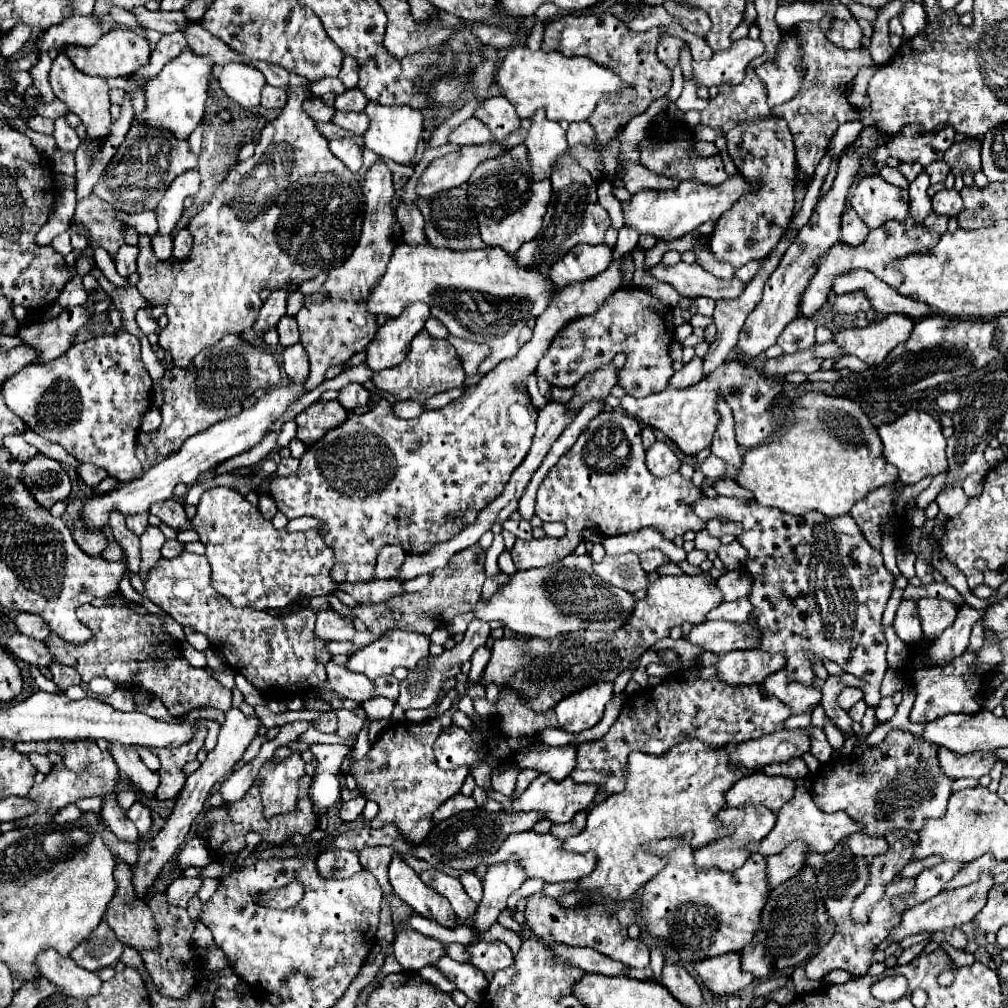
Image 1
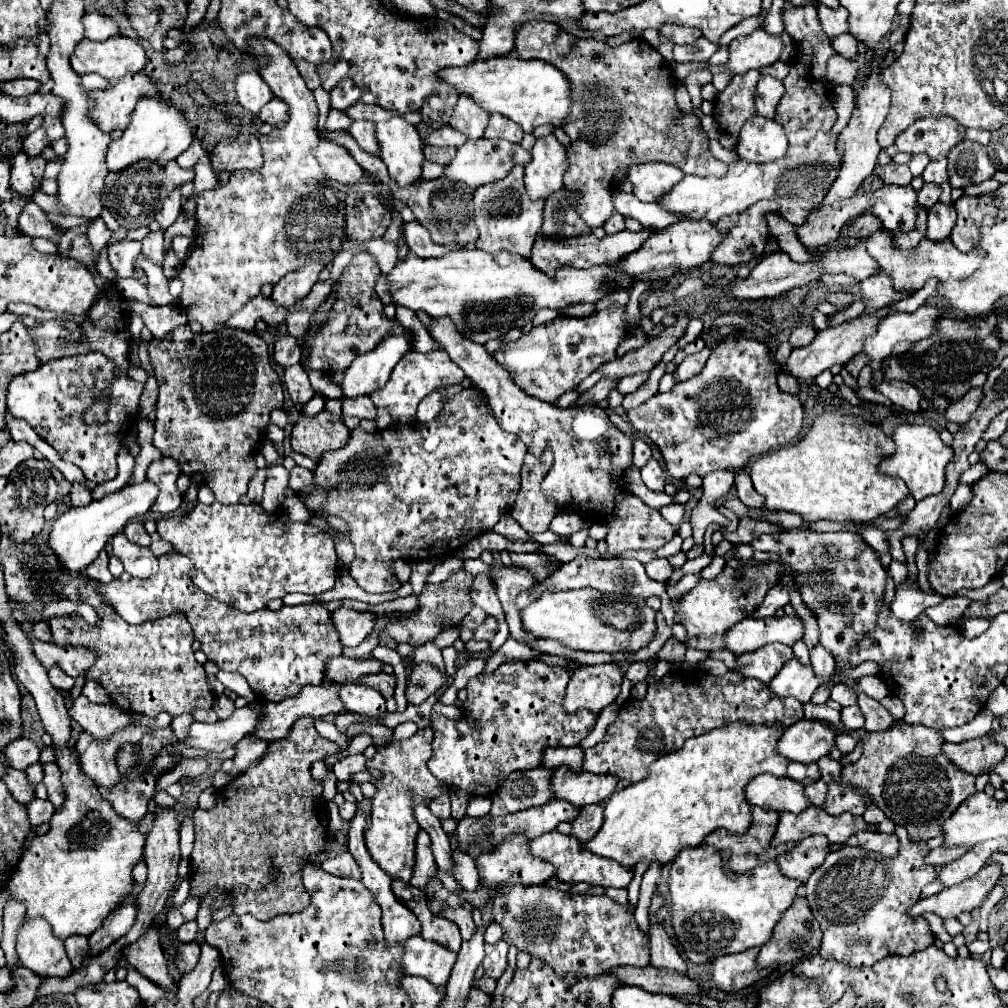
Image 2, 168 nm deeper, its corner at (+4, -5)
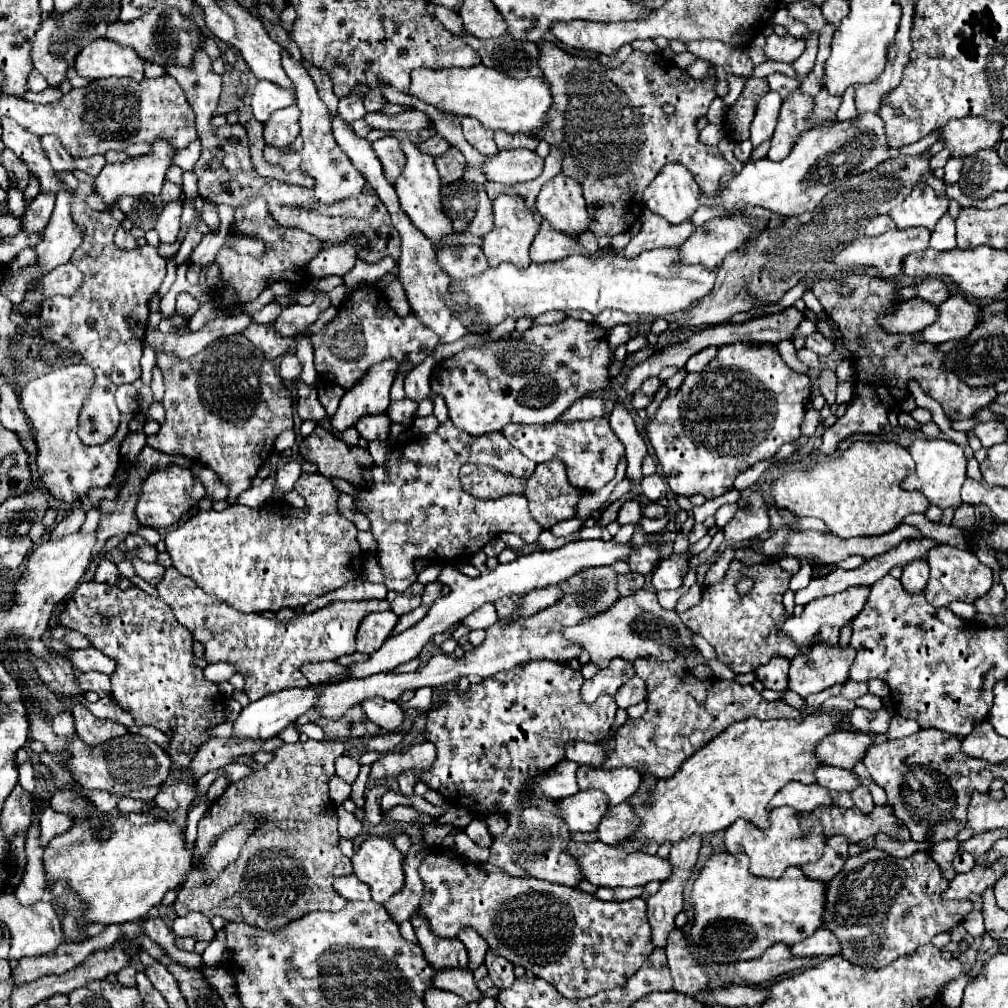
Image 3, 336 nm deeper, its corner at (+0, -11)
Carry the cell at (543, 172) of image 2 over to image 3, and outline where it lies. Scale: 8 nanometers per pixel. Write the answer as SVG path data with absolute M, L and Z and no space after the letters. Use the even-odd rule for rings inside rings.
M553 178L537 196L537 212L557 230L569 238L587 232L591 216L577 182L571 178Z

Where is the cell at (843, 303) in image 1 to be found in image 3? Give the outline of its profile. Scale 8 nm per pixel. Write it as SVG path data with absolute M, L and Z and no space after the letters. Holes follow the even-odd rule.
M925 278L923 282L917 284L917 296L925 298L927 302L935 302L935 304L943 304L949 298L949 288L943 280L939 278Z

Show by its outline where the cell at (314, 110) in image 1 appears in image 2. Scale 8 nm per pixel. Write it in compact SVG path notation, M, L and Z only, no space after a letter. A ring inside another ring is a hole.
M329 110L327 114L327 120L325 120L325 130L333 132L333 130L347 130L351 124L351 118L347 118L343 112L339 110Z

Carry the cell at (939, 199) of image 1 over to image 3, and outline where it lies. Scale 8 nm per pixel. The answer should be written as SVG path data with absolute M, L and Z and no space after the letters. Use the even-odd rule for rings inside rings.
M945 214L937 222L935 230L931 232L931 248L945 252L945 250L951 250L955 246L957 246L955 244L955 220L949 214Z

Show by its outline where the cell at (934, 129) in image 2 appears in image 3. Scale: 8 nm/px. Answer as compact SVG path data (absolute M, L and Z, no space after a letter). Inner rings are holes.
M967 116L953 120L941 128L941 138L951 156L969 156L985 148L995 148L1001 142L1001 124L989 122L983 116Z

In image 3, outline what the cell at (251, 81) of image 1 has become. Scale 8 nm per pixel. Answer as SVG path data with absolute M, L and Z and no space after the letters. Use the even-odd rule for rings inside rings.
M267 80L257 82L253 100L251 100L251 108L253 108L253 116L259 122L267 122L273 112L293 106L293 104L295 104L295 92L275 86L273 82L267 82Z

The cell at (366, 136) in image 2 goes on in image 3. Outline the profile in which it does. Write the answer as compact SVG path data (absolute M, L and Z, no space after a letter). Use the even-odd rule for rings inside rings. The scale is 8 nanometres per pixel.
M385 136L385 138L379 138L377 142L373 142L373 150L383 164L385 178L391 184L395 184L395 180L399 178L399 174L403 172L403 166L405 166L405 152L401 148L401 142L395 136Z

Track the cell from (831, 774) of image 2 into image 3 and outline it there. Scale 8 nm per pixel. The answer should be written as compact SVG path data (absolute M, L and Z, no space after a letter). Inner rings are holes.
M865 786L865 790L853 790L851 796L853 796L853 802L855 802L855 806L857 806L859 810L871 812L871 810L875 808L875 802L871 800L871 792L867 790L867 786Z

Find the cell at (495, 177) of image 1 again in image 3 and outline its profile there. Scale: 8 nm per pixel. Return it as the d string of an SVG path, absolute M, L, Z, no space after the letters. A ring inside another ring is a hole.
M499 196L493 200L493 214L495 214L495 228L483 238L483 252L487 256L489 266L499 266L501 262L511 262L513 266L517 266L519 270L525 270L531 260L529 260L529 246L533 242L533 234L539 230L541 218L527 210L527 206L523 206L521 198L515 196Z

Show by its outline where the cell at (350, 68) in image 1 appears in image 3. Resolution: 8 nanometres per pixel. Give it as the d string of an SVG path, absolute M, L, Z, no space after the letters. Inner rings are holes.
M349 94L345 98L341 98L339 102L339 116L345 122L355 122L361 120L367 114L367 110L363 108L363 98L357 94Z

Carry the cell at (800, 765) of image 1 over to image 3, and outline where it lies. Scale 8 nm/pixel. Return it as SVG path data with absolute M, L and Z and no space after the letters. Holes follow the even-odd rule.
M821 766L815 770L815 778L817 784L821 784L823 788L835 790L835 792L843 792L843 790L855 790L861 786L861 782L853 776L853 772L843 770L843 768L835 768L835 766Z

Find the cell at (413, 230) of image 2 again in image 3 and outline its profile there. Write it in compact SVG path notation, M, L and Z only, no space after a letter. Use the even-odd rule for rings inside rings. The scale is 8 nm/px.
M477 246L445 248L437 252L437 258L451 278L471 278L483 274L489 268L483 250Z

